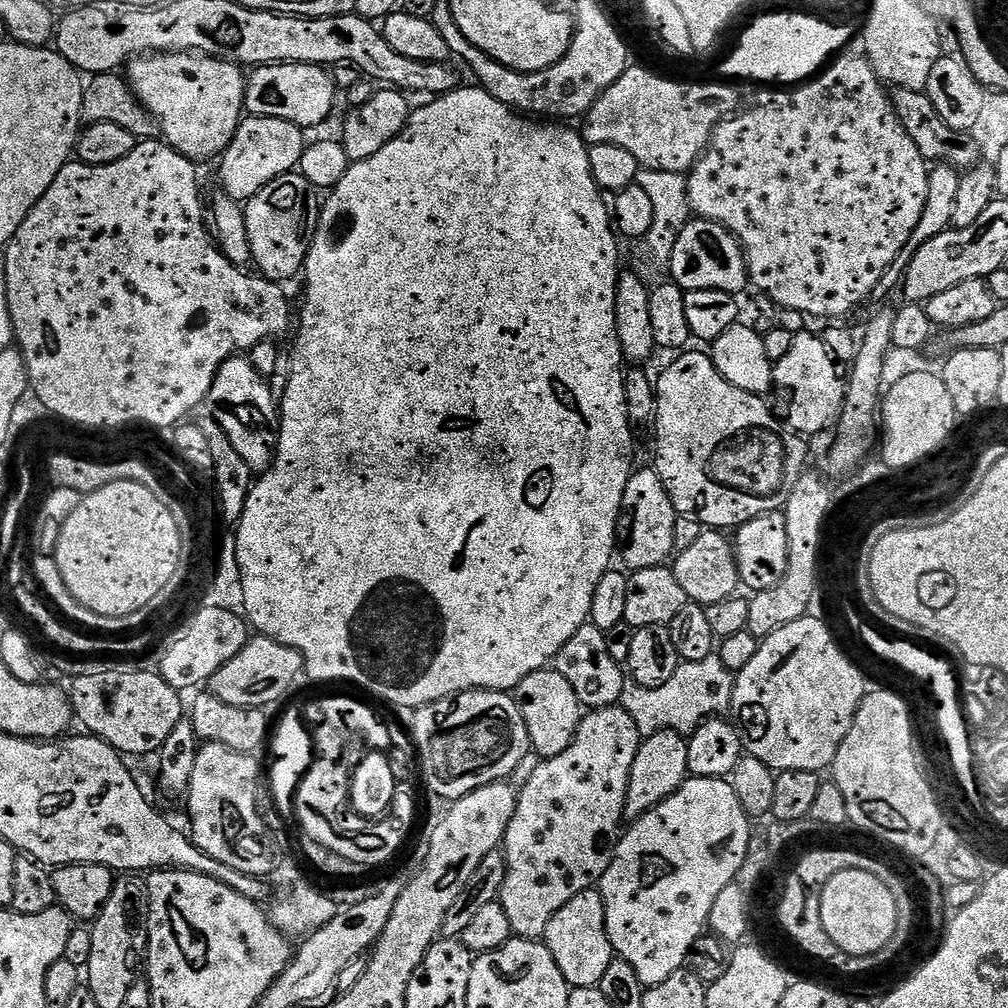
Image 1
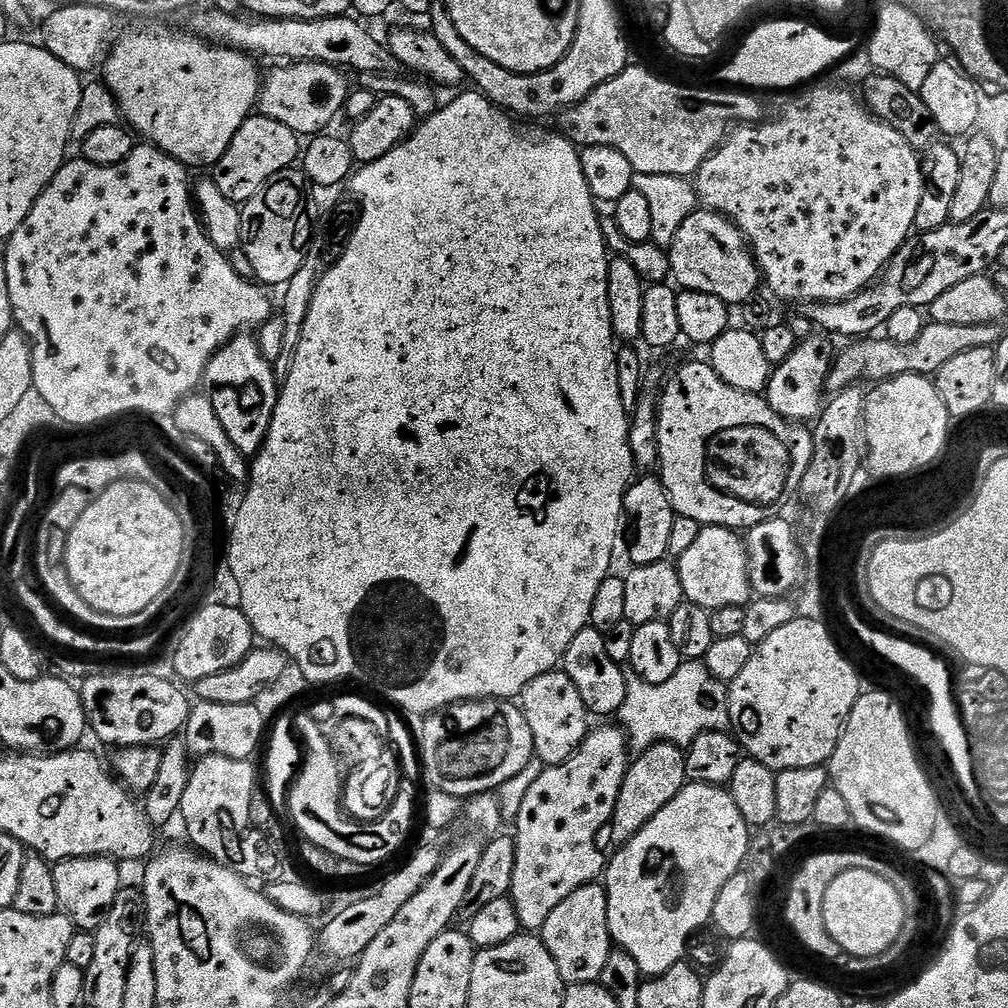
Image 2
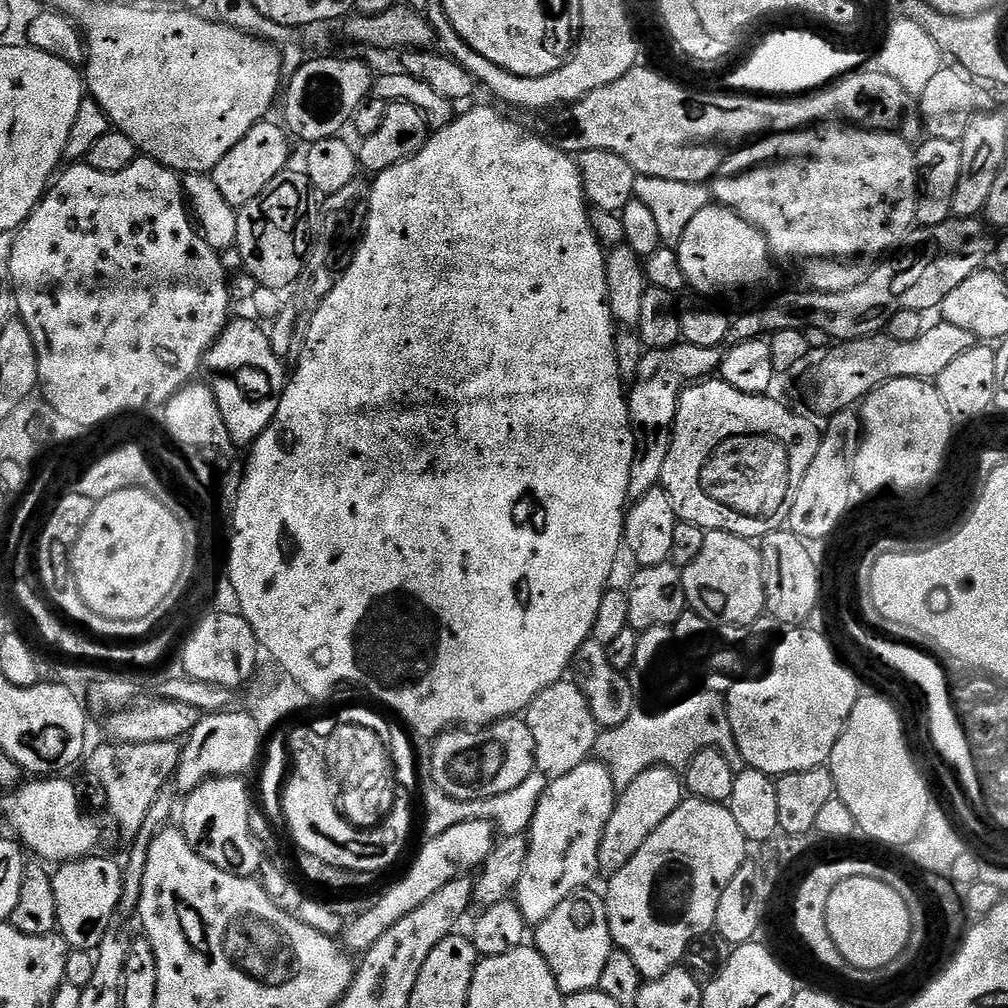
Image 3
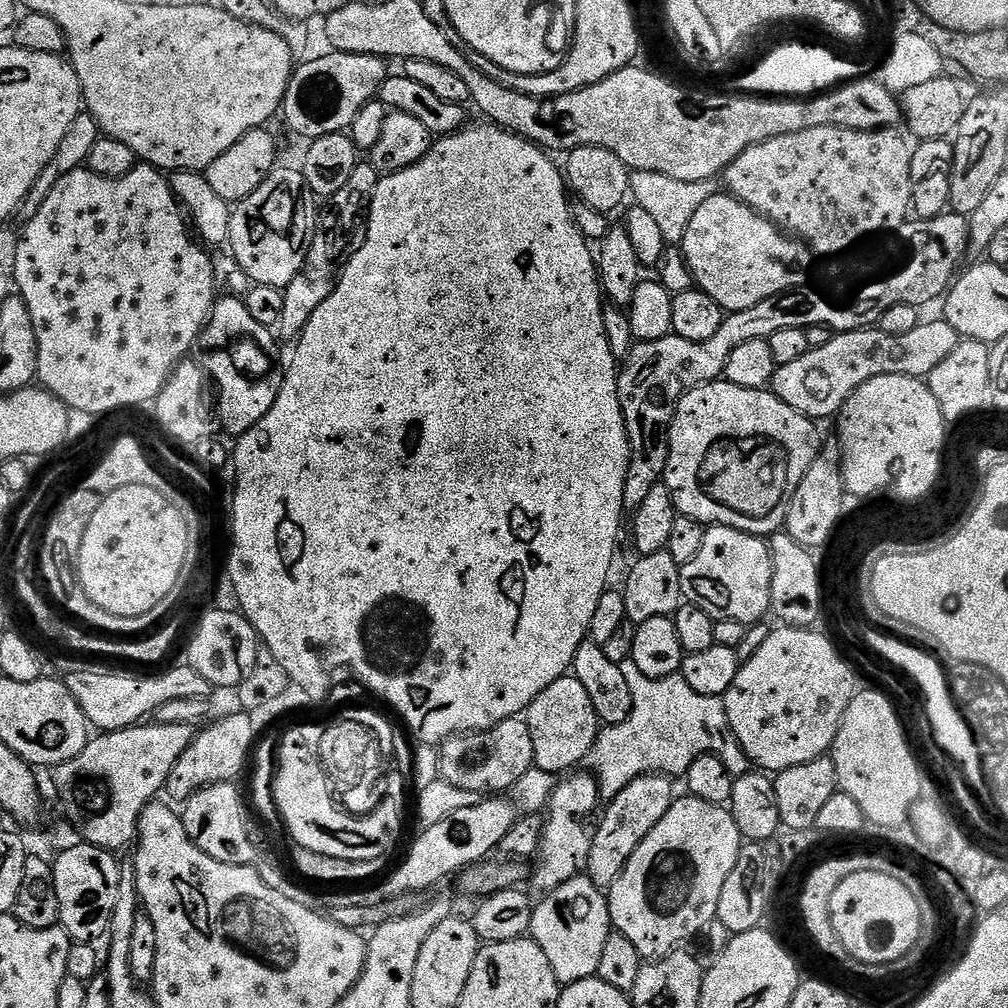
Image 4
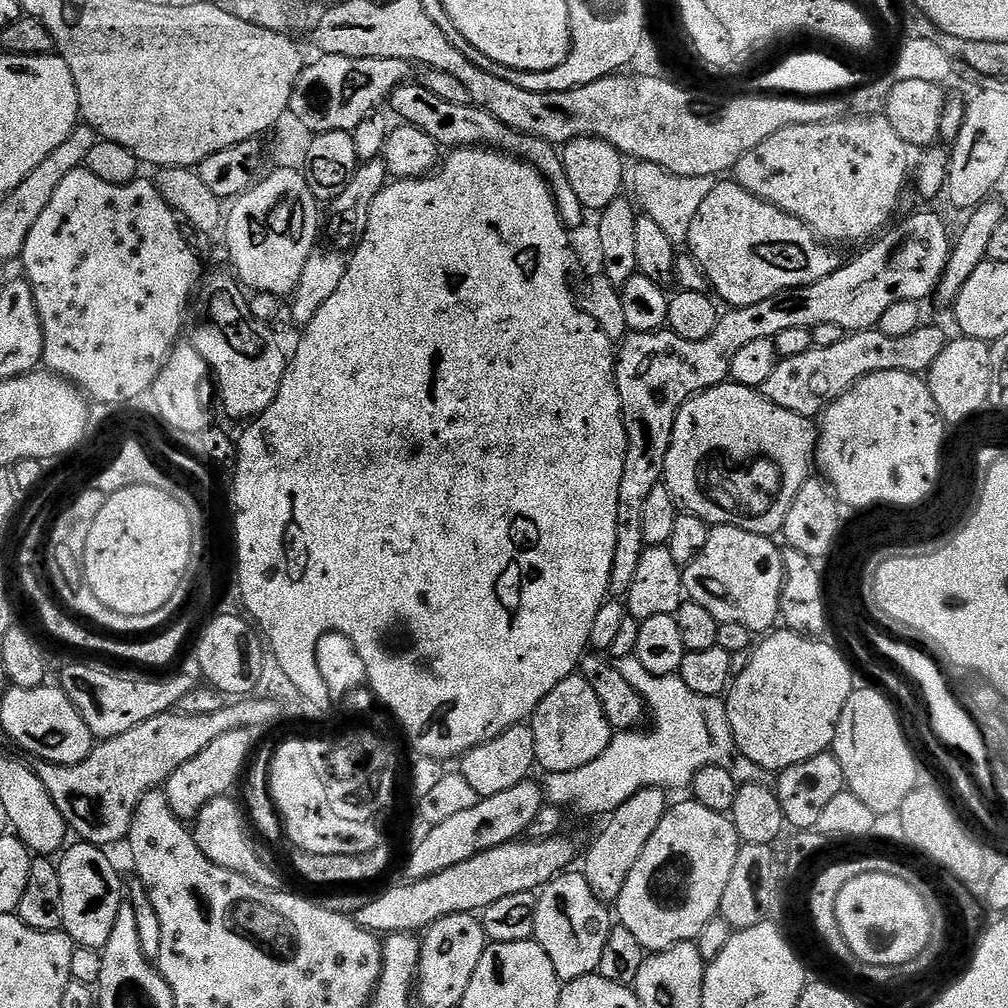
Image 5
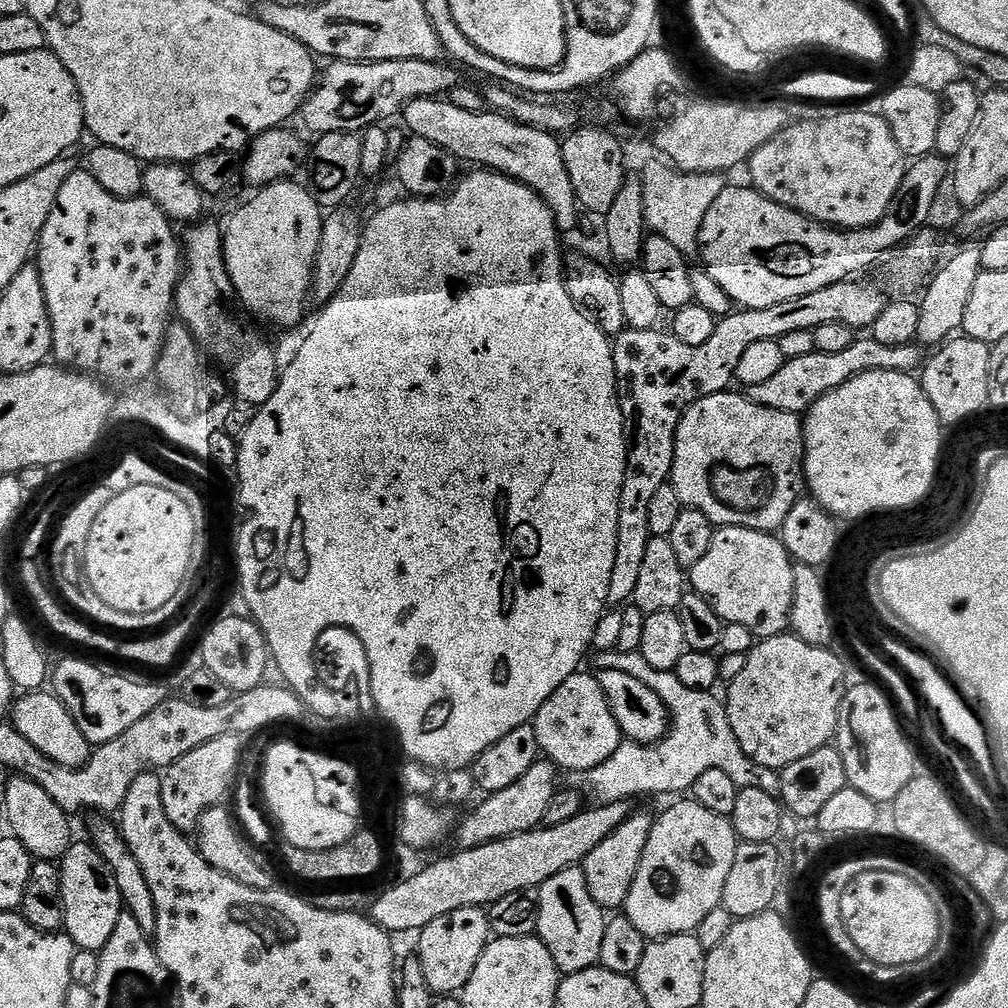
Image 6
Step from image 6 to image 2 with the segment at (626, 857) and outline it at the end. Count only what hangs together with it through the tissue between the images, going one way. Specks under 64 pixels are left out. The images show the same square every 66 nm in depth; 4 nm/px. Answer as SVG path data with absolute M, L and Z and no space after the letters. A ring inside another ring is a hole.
M657 744L656 747L639 753L629 763L610 825L613 845L619 846L634 838L634 834L638 834L638 830L642 830L642 826L646 826L646 822L650 822L650 818L654 818L654 814L662 810L662 806L666 806L683 790L688 780L684 765L685 755L685 749L681 745Z

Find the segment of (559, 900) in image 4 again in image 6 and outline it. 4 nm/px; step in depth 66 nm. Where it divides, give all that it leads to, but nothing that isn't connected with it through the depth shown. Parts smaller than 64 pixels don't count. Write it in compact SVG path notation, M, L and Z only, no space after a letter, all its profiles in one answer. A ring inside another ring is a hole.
M583 867L567 868L550 878L538 889L538 926L536 935L550 950L554 966L564 976L573 976L587 968L595 968L600 962L602 934L606 912L590 898Z

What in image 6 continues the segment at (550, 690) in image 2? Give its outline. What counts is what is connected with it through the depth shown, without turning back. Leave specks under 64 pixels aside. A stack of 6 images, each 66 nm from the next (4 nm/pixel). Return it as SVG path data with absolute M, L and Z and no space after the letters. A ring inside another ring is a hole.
M587 670L574 673L538 710L534 721L536 737L541 753L557 769L583 774L594 770L594 766L602 766L614 750L622 743L620 727L614 722L614 714L610 710L610 702L606 702L606 694L602 694L602 686L595 675Z

